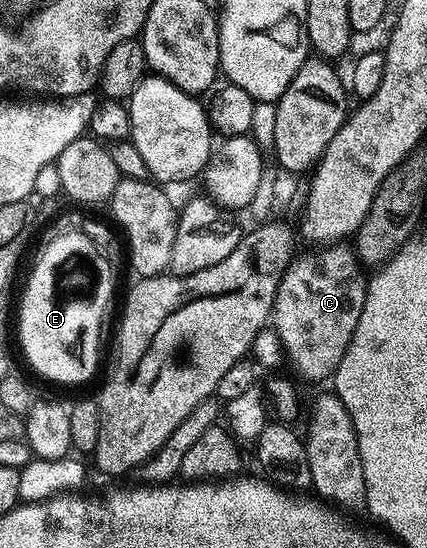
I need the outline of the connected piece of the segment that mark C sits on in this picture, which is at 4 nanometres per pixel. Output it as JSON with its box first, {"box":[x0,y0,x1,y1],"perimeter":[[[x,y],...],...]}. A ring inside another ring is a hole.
{"box":[272,244,368,382],"perimeter":[[[330,244],[323,250],[319,258],[299,253],[291,262],[278,285],[272,315],[285,361],[314,382],[329,379],[340,364],[352,332],[356,332],[368,281],[367,275],[362,275],[363,263],[349,245]]]}

